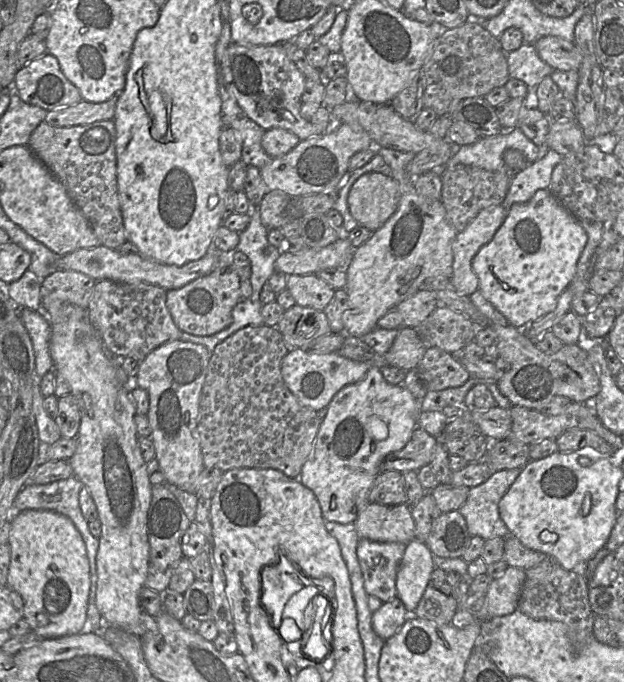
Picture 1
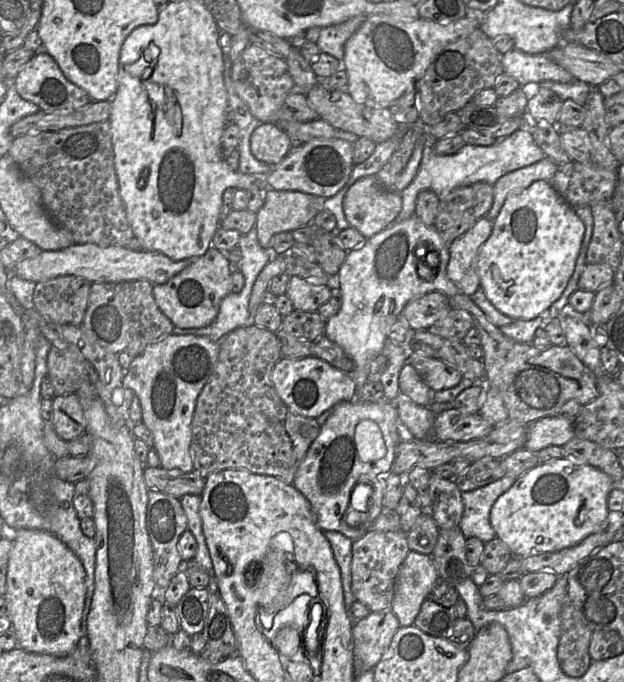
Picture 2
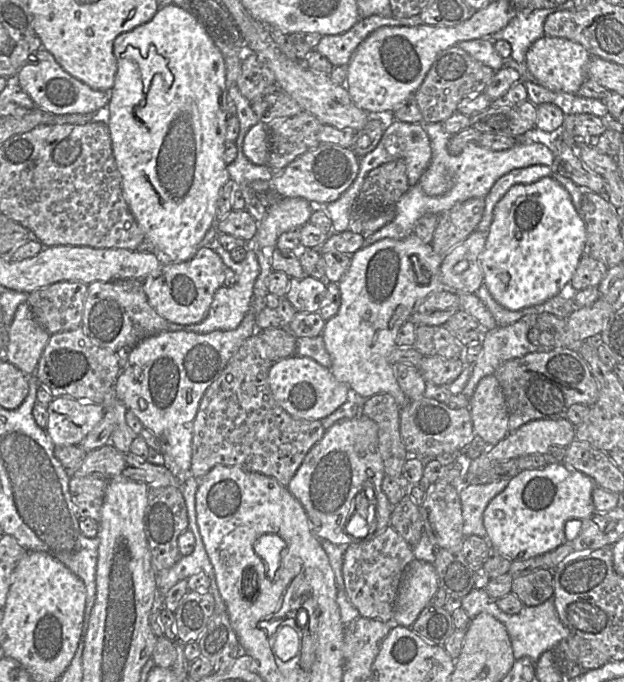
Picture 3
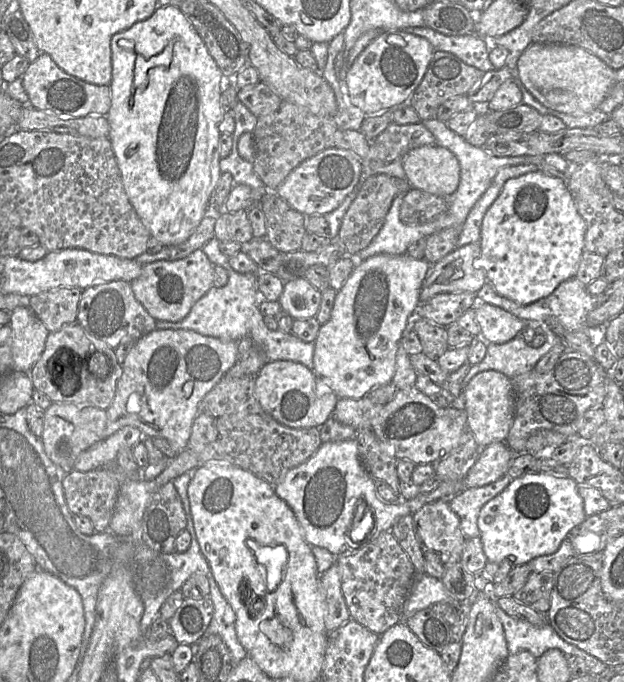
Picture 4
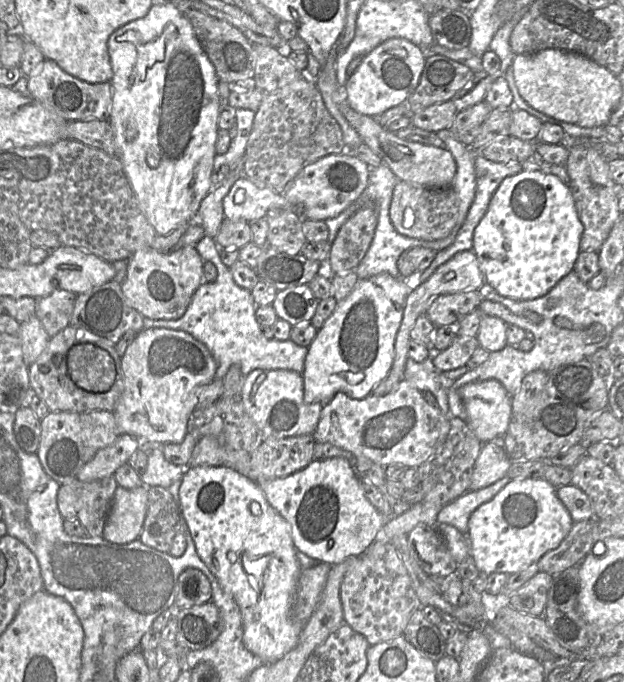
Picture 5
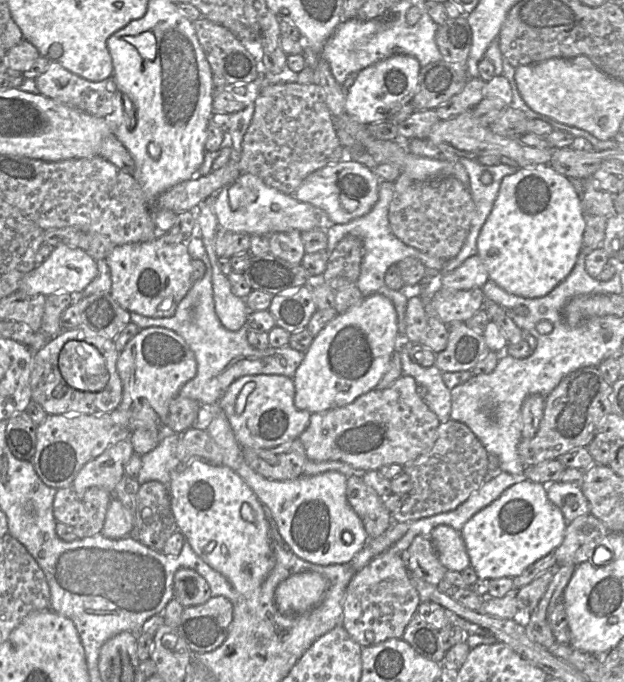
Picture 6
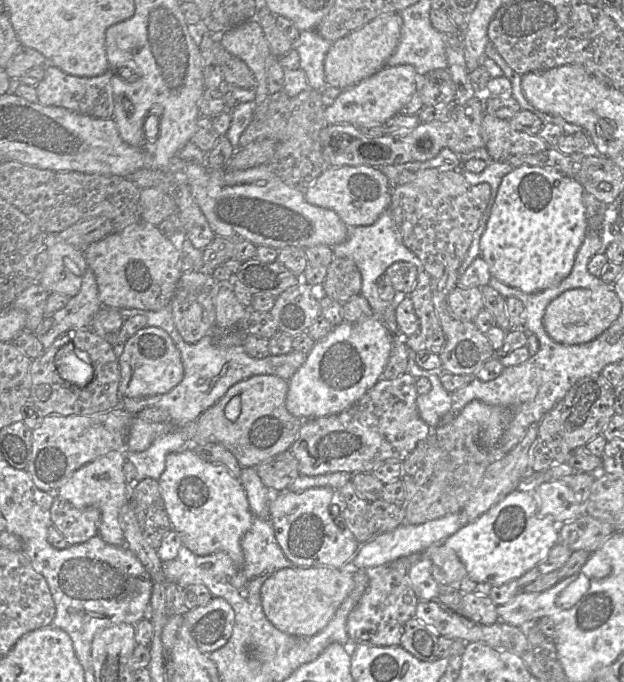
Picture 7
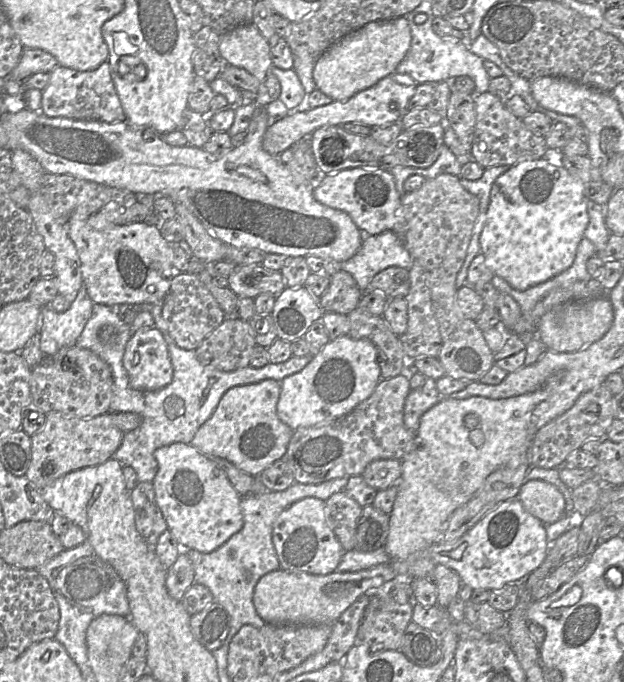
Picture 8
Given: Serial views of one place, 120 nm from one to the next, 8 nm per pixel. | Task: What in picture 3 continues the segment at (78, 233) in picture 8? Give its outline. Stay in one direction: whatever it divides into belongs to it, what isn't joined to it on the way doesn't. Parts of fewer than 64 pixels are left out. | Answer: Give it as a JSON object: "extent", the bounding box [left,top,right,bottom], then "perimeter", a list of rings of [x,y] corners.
{"extent":[143,246,226,325],"perimeter":[[[200,246],[195,255],[184,262],[164,262],[162,269],[153,277],[143,280],[143,289],[150,306],[165,320],[180,325],[201,322],[208,314],[215,292],[224,286],[224,269],[226,265],[221,257],[208,246]]]}

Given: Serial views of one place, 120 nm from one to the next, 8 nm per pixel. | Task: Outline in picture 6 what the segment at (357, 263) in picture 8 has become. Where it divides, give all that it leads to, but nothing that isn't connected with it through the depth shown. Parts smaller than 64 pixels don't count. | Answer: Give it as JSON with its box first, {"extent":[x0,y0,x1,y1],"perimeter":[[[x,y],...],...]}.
{"extent":[323,181,446,341],"perimeter":[[[381,181],[378,187],[378,199],[367,214],[345,224],[328,224],[327,228],[323,229],[328,238],[327,250],[329,252],[331,252],[336,247],[337,243],[348,234],[358,236],[362,239],[364,254],[361,261],[361,271],[357,280],[357,286],[363,294],[363,297],[379,293],[388,297],[392,301],[397,313],[398,330],[400,341],[402,341],[405,339],[405,312],[407,307],[407,298],[401,290],[392,290],[386,286],[384,275],[387,269],[392,264],[397,263],[403,258],[414,257],[425,265],[428,273],[436,273],[441,271],[446,262],[438,258],[430,257],[416,248],[404,244],[392,233],[388,221],[388,209],[392,195],[393,183]]]}

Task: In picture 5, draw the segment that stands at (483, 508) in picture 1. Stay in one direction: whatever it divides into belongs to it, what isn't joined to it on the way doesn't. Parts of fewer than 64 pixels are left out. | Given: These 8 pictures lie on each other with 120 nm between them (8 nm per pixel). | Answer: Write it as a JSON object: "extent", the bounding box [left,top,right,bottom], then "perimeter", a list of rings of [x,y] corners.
{"extent":[437,475,511,536],"perimeter":[[[506,475],[488,487],[467,491],[440,510],[437,516],[438,524],[452,525],[467,536],[471,514],[480,505],[490,501],[510,481],[511,478]]]}

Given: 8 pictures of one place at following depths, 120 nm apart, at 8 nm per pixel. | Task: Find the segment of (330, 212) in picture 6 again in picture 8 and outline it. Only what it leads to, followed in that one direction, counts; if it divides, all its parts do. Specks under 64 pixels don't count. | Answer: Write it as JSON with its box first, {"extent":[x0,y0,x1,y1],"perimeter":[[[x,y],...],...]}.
{"extent":[313,167,407,239],"perimeter":[[[357,167],[321,175],[314,185],[313,196],[325,206],[346,212],[354,224],[368,235],[390,230],[402,239],[407,230],[401,196],[389,170]]]}

